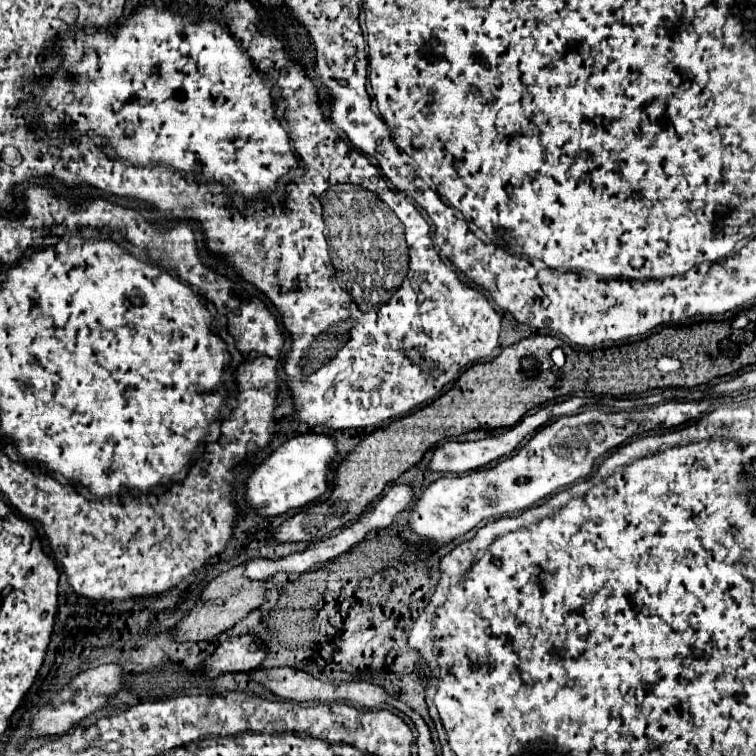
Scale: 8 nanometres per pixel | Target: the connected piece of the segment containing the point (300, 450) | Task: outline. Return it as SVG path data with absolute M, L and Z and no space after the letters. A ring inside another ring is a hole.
M301 434L279 446L247 480L245 500L259 514L275 516L287 510L305 508L323 498L329 490L329 468L337 456L337 438L329 434Z

